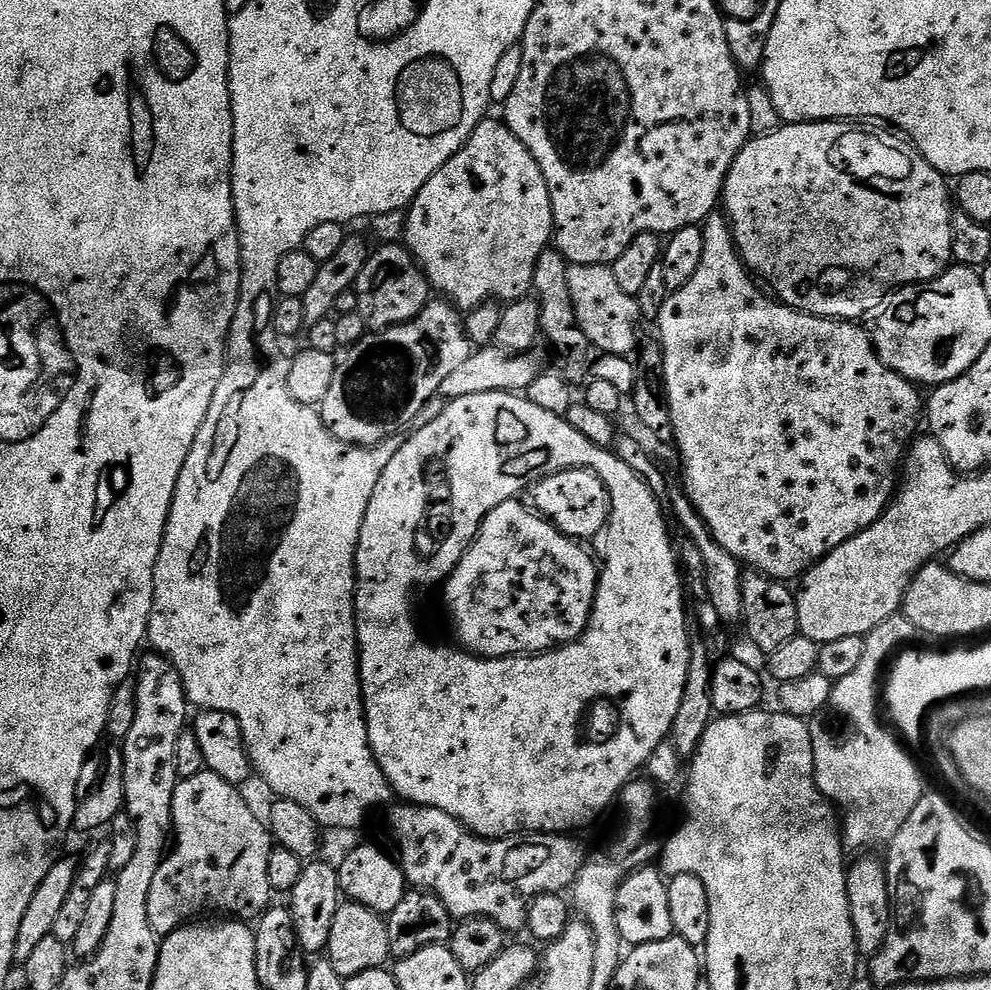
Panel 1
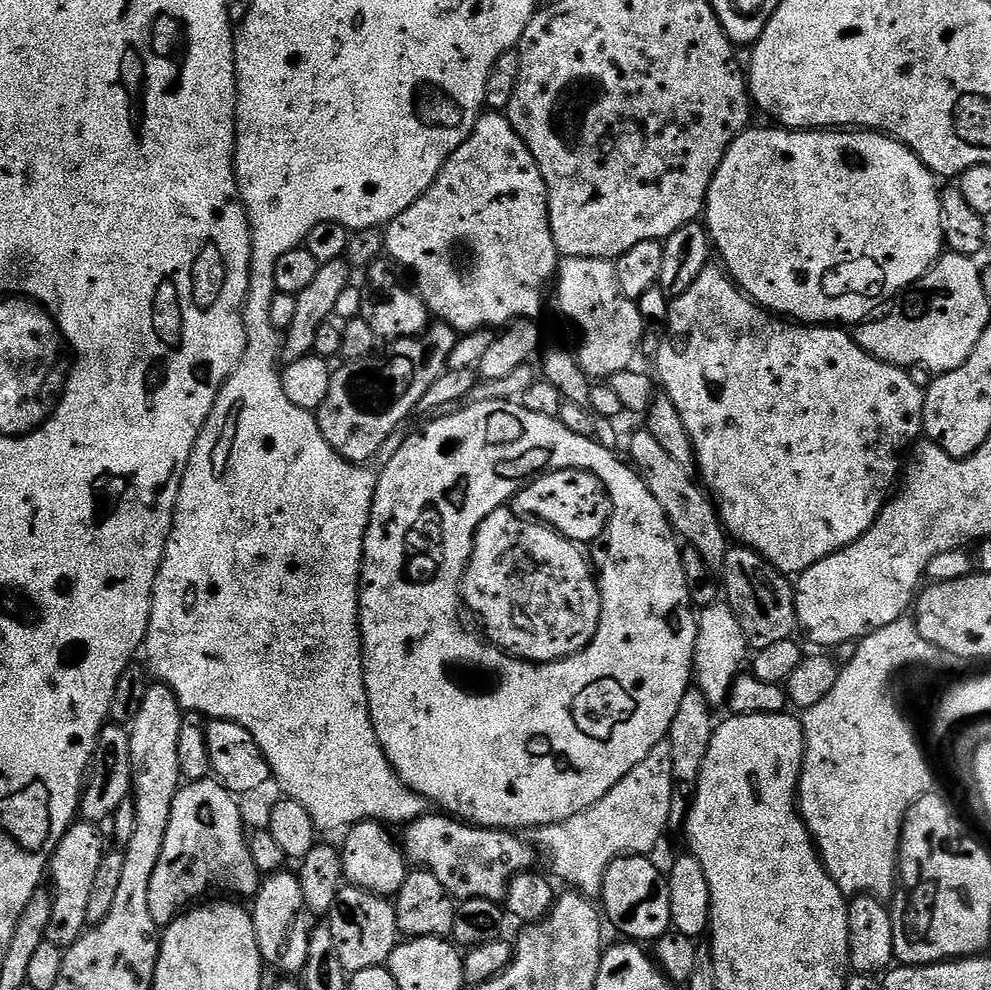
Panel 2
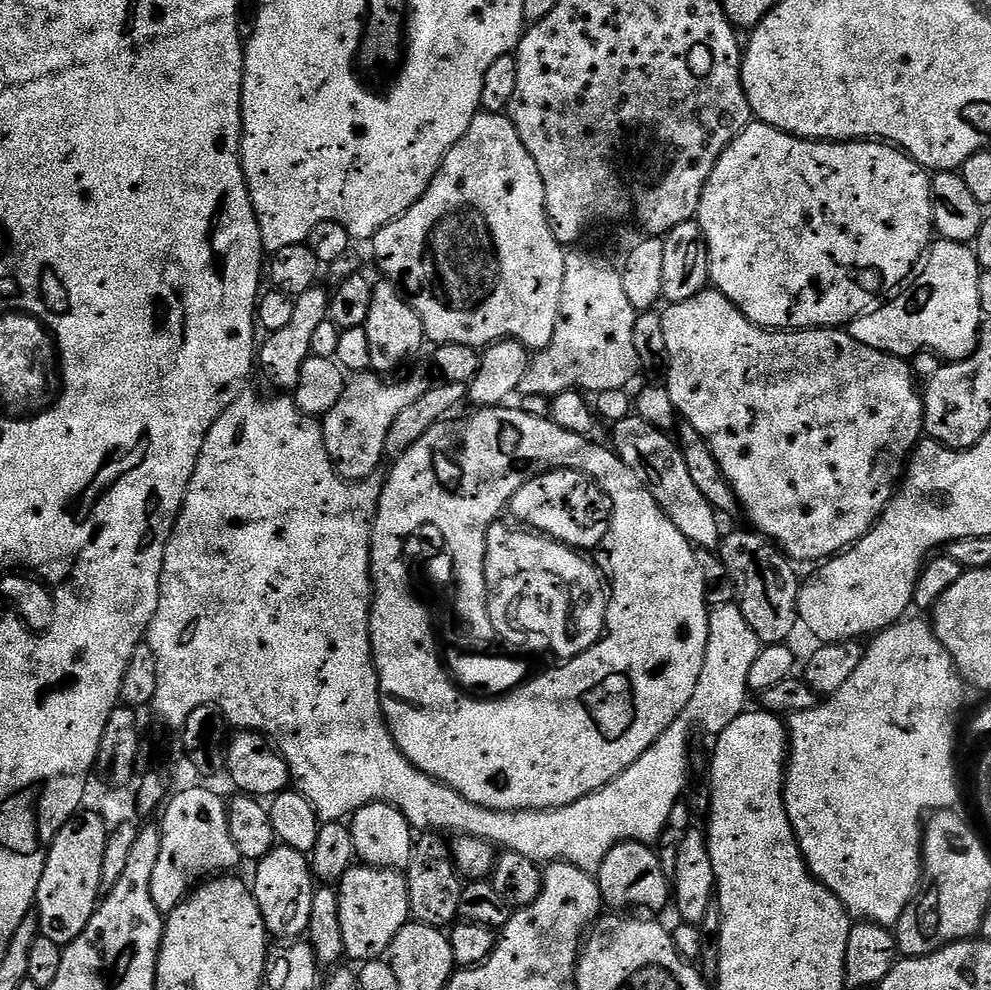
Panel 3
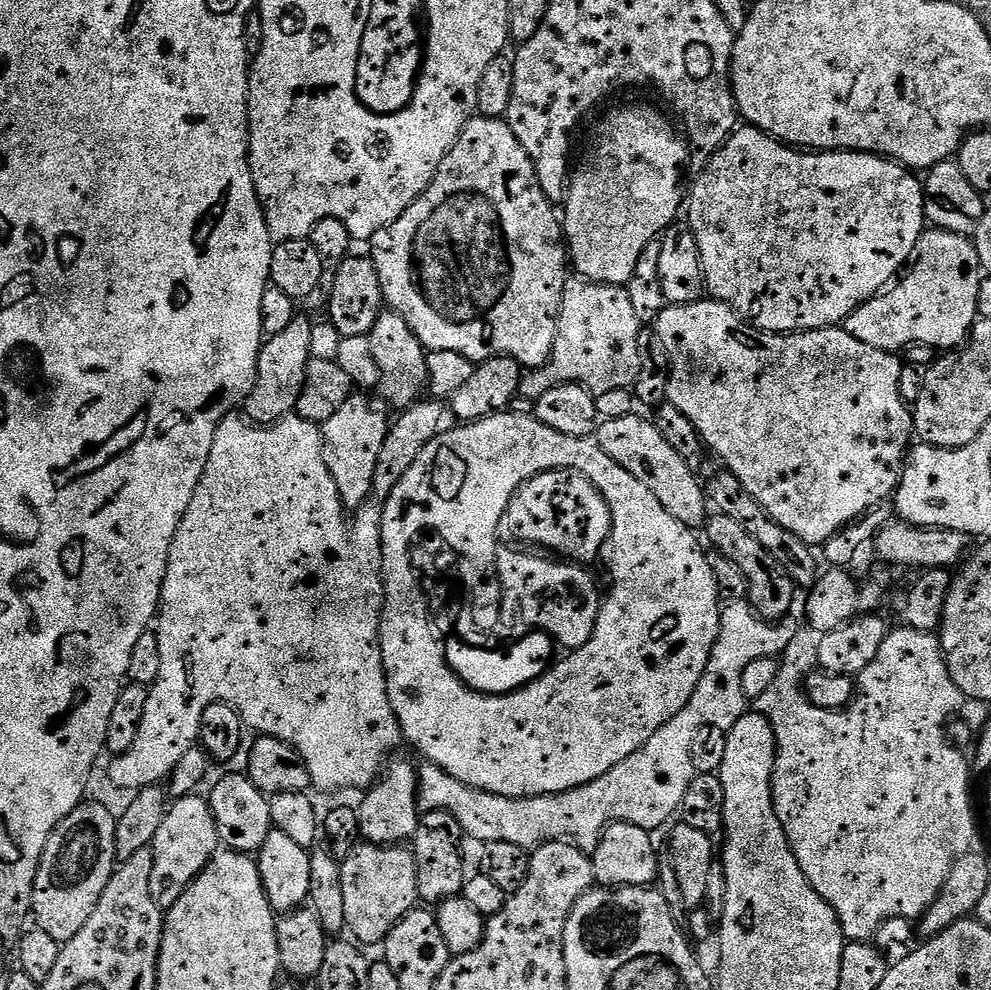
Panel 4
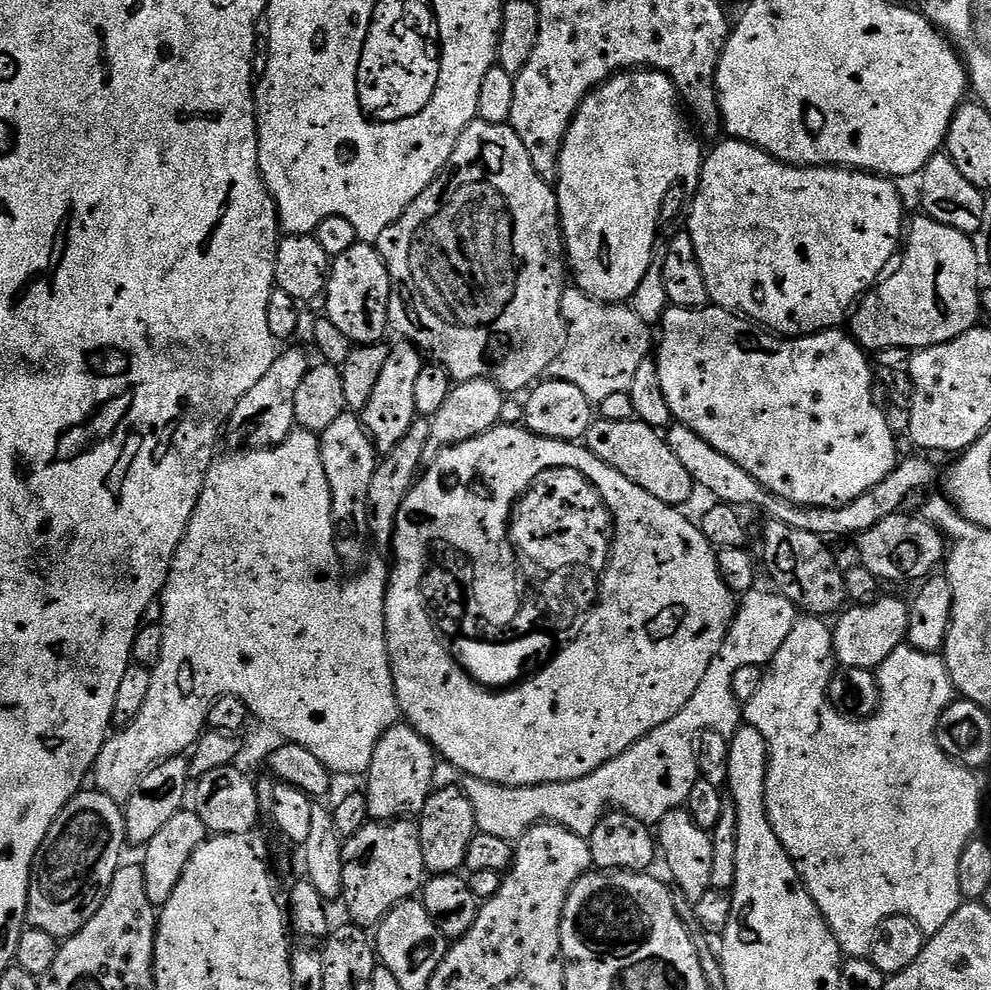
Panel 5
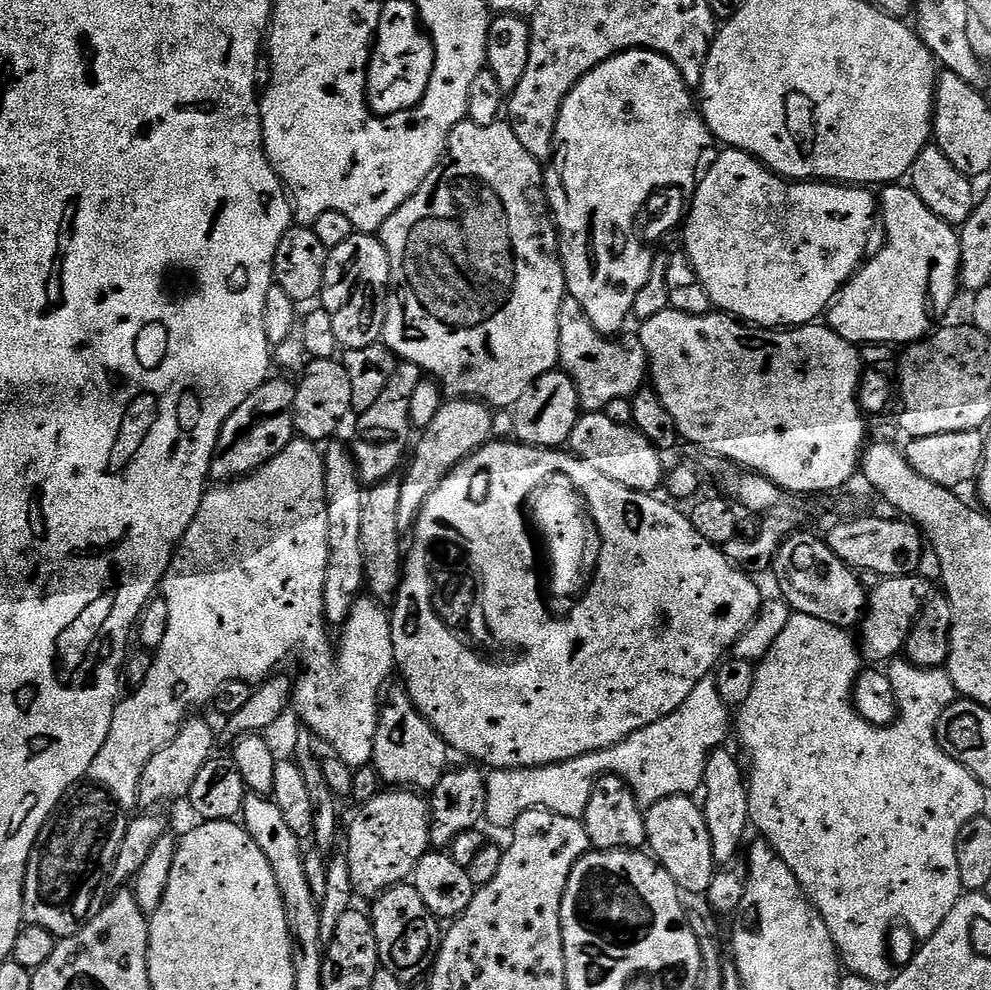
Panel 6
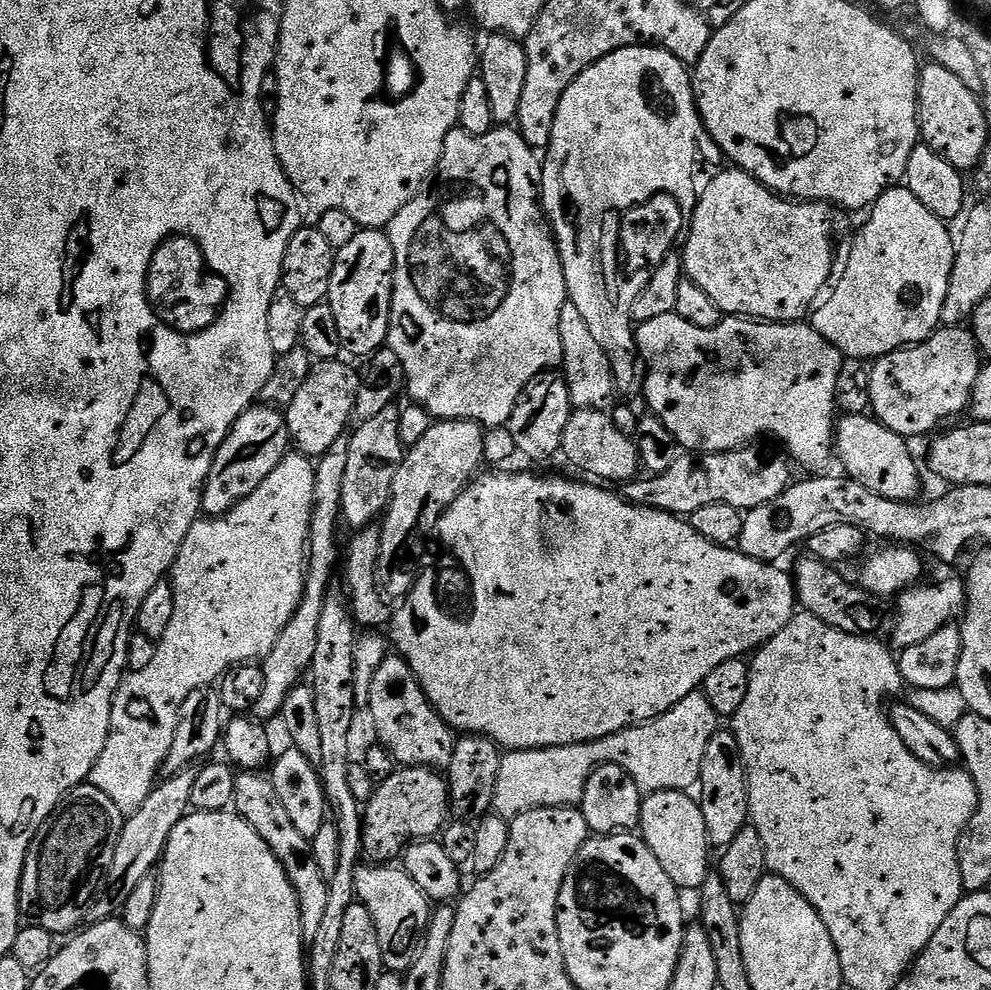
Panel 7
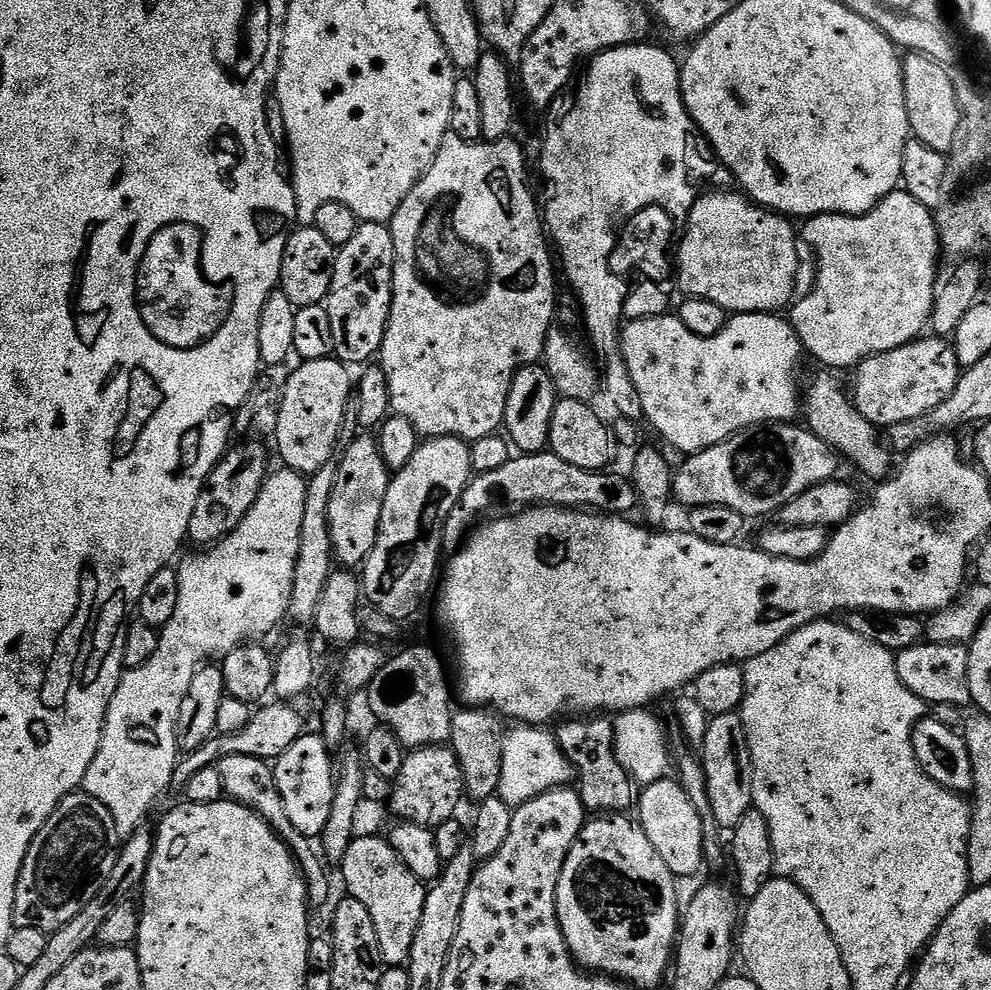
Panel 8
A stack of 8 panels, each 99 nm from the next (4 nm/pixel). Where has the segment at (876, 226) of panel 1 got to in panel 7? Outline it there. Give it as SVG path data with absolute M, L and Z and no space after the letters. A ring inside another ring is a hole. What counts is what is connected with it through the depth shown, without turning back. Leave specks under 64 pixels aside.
M728 166L699 189L694 207L686 228L688 241L682 247L682 268L687 279L702 286L725 314L765 322L796 322L817 303L816 295L825 291L824 283L832 272L833 205L778 196L750 173Z

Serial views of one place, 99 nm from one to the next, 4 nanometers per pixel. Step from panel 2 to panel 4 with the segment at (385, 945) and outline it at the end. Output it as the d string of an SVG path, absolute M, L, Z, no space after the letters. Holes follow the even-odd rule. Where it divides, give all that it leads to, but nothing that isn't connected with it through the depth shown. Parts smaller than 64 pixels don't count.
M361 842L349 856L343 857L340 869L346 928L361 945L379 945L400 919L417 907L418 866L407 847Z

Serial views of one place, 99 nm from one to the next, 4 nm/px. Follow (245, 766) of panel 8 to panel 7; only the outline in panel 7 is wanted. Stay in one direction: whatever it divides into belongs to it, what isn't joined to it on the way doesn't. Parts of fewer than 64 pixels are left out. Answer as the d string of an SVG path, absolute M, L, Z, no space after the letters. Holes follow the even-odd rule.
M243 770L236 772L236 781L234 782L234 798L232 799L236 815L241 816L250 826L254 826L258 838L274 850L274 858L282 862L286 870L286 878L290 878L290 886L294 886L296 895L296 905L300 911L300 921L304 931L305 941L311 942L314 934L318 934L318 926L326 919L326 905L330 903L330 894L328 893L328 881L322 878L318 871L318 862L314 862L312 853L312 841L303 836L294 826L294 821L286 810L286 805L278 798L278 793L274 790L274 782L271 775L263 771L245 772Z

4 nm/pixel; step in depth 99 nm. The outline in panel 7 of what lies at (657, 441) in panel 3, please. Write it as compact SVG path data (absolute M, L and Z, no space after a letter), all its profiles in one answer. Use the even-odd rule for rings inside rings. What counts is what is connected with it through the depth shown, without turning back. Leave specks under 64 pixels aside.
M582 408L573 411L570 422L566 422L562 452L563 455L568 455L568 460L574 467L581 468L582 471L589 472L592 476L597 476L597 478L592 478L600 482L635 480L641 471L640 455L636 452L633 437L622 434L622 430L614 426L611 415L604 410Z

